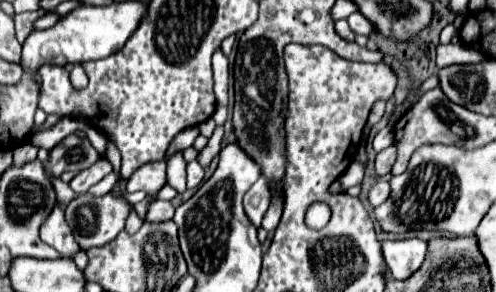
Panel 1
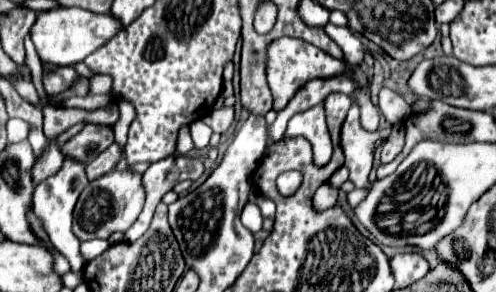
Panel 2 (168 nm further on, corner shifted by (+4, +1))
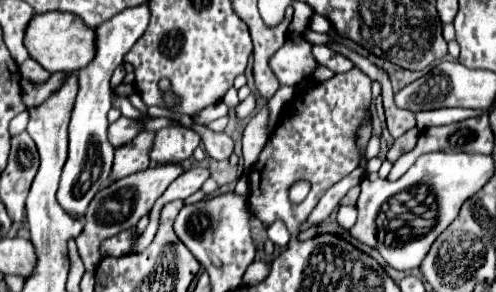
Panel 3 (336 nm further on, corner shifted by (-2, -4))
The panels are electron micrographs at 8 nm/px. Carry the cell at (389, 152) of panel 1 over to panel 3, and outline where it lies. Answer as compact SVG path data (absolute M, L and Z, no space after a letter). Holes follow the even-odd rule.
M412 128L412 130L408 130L406 134L402 134L400 138L396 138L394 144L392 144L392 148L390 148L388 154L386 154L386 160L388 160L388 162L396 162L404 152L410 152L410 150L416 146L418 134L420 134L420 130L418 130L418 128Z

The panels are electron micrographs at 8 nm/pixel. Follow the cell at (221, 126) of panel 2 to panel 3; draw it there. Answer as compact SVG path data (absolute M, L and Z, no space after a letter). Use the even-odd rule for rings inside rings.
M250 94L246 100L242 100L242 102L236 106L236 110L234 110L236 118L238 118L238 120L244 120L244 118L248 118L248 116L252 114L254 106L256 106L256 96L254 96L254 94Z

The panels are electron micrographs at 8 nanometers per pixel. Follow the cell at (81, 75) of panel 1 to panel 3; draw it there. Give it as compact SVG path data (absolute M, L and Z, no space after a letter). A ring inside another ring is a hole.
M58 72L58 74L50 74L50 78L46 82L30 82L22 78L22 102L26 104L26 108L36 108L40 106L44 100L48 100L66 80L66 74Z

